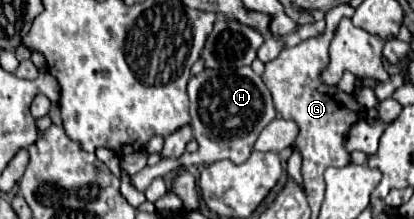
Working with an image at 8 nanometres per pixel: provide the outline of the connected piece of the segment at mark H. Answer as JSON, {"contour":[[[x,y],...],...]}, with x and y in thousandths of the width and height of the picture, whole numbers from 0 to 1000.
{"contour":[[[587,301],[563,338],[539,338],[534,320],[495,311],[486,338],[461,347],[452,384],[457,457],[461,457],[461,584],[481,685],[471,703],[452,703],[428,740],[389,731],[374,758],[350,758],[341,785],[316,804],[316,840],[350,877],[355,849],[374,813],[403,804],[403,785],[423,776],[428,758],[461,758],[461,749],[514,749],[524,731],[558,731],[563,749],[582,749],[601,721],[611,648],[621,612],[664,539],[664,493],[645,393],[635,384],[630,347],[621,347],[606,301]]]}

